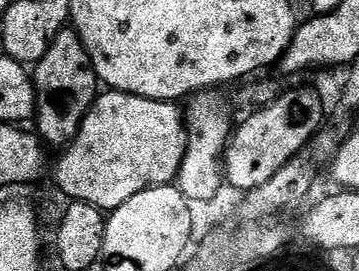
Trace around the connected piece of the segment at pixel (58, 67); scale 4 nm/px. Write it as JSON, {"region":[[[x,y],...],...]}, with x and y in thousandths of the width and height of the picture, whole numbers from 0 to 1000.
{"region":[[[184,100],[164,114],[142,173],[131,181],[131,203],[103,225],[86,280],[92,325],[103,336],[100,502],[111,506],[128,539],[195,535],[214,506],[231,439],[253,410],[259,376],[276,354],[270,266],[212,107]]]}

